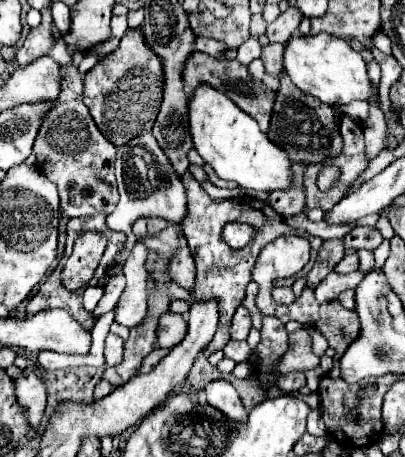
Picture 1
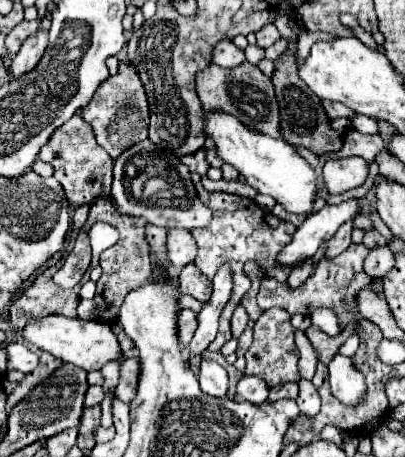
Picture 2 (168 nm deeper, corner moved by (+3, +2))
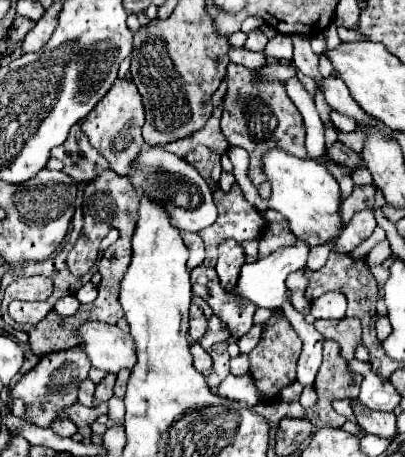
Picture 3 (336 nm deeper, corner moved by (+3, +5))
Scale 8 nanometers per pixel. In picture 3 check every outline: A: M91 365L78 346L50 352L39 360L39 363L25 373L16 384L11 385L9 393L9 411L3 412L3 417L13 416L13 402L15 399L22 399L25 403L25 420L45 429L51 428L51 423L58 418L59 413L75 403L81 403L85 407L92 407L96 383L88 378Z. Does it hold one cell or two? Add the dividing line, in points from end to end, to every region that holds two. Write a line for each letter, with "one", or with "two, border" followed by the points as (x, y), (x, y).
A: two, border (87, 378), (77, 387), (78, 401)

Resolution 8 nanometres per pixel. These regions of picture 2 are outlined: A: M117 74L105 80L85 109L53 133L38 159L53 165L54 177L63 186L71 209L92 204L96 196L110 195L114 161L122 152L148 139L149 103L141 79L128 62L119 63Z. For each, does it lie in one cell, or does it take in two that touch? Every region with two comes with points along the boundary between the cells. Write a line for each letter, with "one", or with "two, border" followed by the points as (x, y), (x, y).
A: two, border (80, 113), (80, 116), (90, 126), (94, 140), (114, 160)

